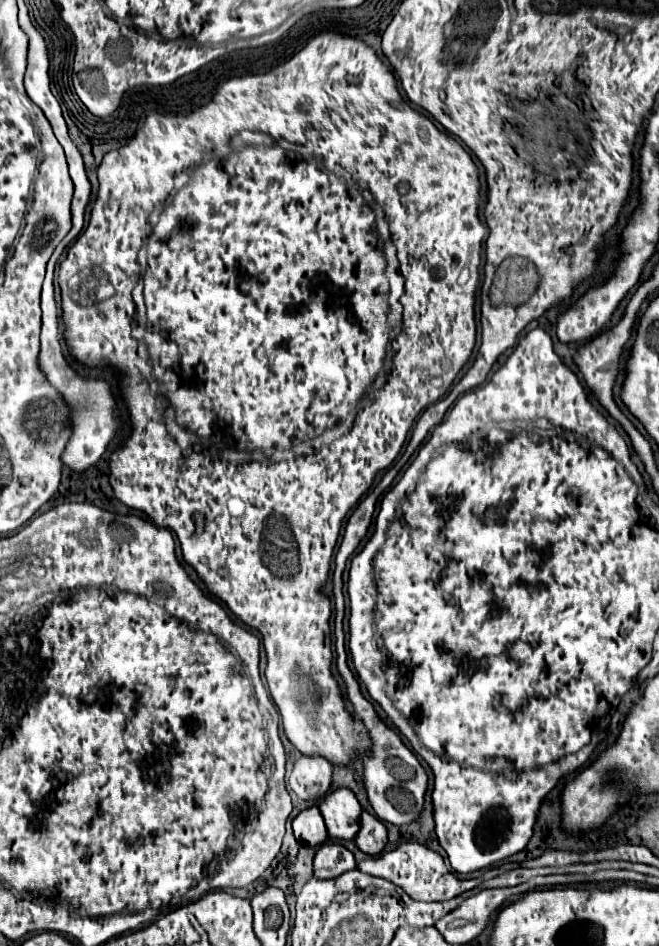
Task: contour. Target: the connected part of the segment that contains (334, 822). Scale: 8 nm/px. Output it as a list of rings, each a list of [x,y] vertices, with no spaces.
[[[339,787],[331,793],[327,793],[319,803],[317,803],[325,825],[327,833],[337,839],[353,839],[357,829],[359,829],[359,815],[361,815],[361,805],[355,799],[353,791]]]

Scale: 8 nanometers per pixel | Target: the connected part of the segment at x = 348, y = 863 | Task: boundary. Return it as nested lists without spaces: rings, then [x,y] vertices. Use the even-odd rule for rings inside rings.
[[[323,843],[315,853],[315,877],[333,879],[349,869],[355,869],[355,857],[341,843]]]

